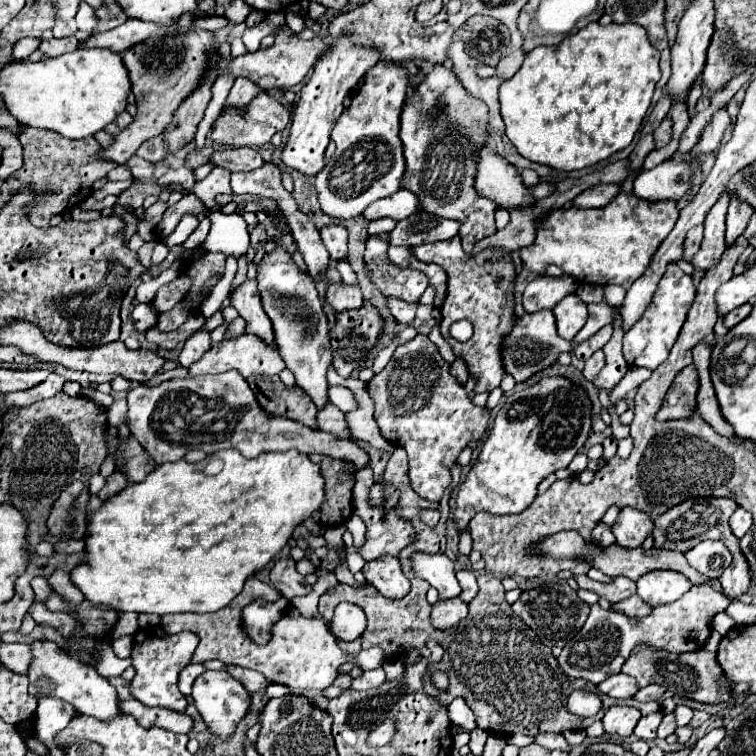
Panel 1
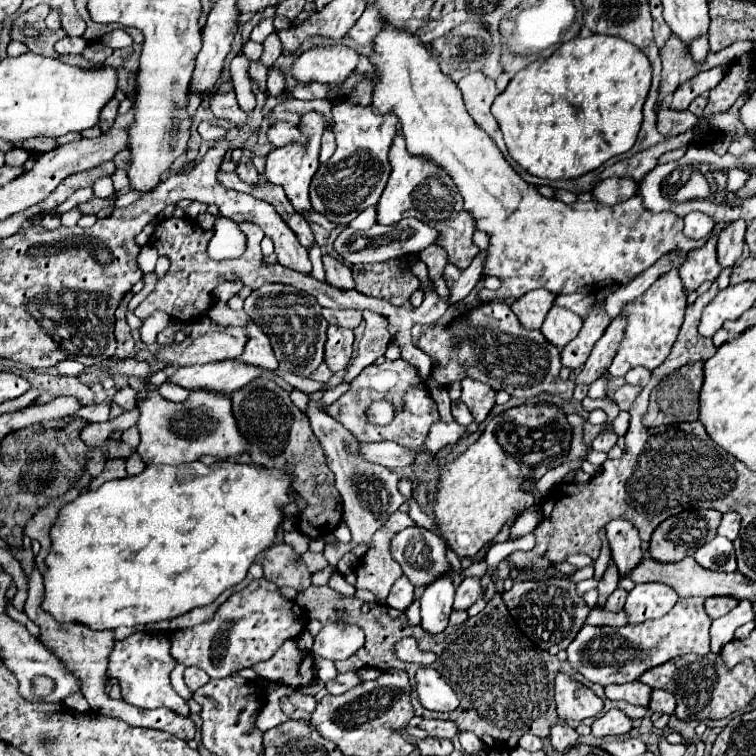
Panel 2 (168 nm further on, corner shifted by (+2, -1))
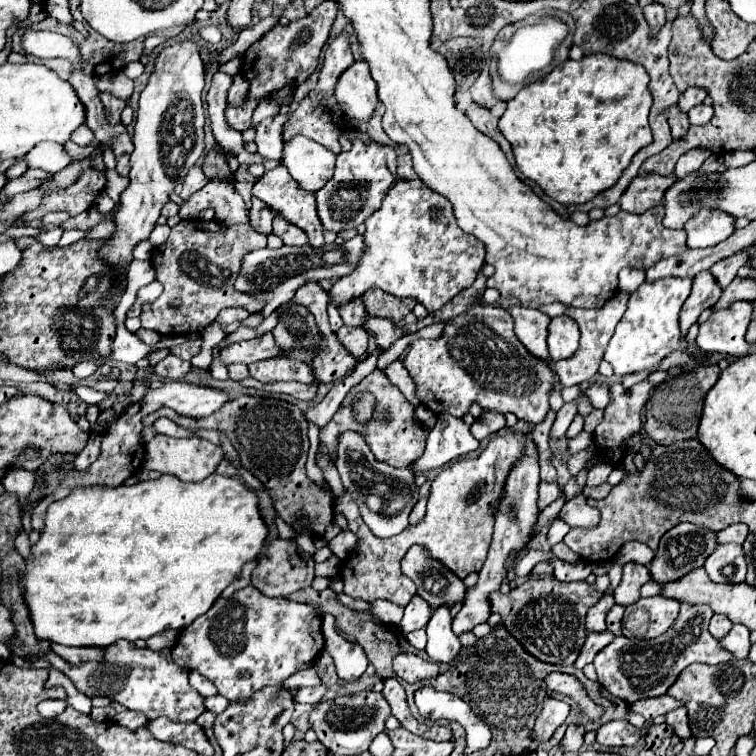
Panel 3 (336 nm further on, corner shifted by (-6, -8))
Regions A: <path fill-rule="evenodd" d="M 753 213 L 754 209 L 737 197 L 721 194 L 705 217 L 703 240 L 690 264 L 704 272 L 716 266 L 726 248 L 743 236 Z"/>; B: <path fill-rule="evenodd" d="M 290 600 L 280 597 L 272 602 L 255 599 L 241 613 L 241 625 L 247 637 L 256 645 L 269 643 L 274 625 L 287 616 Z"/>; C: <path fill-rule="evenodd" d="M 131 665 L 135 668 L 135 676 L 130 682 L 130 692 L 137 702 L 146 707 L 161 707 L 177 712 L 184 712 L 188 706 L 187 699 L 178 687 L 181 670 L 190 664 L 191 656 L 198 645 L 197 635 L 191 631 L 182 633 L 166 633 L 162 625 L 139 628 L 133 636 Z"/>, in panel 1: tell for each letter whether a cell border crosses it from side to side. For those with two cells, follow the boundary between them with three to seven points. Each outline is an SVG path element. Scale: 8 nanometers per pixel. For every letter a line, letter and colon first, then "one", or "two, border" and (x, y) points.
A: two, border (731, 199), (728, 202), (725, 214), (724, 245), (726, 247)
B: one
C: one

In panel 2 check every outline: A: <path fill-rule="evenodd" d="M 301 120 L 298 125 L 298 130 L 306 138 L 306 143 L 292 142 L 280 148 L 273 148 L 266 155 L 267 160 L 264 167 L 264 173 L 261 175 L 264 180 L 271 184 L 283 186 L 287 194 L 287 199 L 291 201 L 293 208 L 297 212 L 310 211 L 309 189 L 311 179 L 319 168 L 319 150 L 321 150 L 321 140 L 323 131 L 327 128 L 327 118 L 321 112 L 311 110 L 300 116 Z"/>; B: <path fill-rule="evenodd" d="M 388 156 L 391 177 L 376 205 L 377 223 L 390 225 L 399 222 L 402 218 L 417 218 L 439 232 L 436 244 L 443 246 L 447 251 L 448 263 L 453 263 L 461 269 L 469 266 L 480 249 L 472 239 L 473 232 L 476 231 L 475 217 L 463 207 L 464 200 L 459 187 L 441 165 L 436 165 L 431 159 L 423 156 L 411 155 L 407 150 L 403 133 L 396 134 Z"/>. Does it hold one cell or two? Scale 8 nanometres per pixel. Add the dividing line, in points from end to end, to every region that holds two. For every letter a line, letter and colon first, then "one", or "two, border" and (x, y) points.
A: one
B: one

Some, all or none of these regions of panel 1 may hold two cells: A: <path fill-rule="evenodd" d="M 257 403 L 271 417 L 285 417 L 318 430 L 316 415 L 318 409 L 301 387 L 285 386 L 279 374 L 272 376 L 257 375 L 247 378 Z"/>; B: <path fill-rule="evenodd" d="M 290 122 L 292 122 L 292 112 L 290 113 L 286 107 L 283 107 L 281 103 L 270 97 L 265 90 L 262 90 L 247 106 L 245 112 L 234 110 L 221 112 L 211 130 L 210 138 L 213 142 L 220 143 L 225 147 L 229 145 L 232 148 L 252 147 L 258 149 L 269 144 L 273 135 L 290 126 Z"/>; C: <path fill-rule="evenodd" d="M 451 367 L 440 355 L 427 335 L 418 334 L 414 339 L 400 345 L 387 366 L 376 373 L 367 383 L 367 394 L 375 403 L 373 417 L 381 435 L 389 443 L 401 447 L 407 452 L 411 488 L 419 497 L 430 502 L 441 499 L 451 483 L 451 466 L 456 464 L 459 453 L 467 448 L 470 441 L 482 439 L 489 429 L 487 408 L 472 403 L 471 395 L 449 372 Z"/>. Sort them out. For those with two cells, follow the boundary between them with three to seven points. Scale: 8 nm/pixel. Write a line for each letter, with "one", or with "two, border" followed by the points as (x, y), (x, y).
A: one
B: one
C: one

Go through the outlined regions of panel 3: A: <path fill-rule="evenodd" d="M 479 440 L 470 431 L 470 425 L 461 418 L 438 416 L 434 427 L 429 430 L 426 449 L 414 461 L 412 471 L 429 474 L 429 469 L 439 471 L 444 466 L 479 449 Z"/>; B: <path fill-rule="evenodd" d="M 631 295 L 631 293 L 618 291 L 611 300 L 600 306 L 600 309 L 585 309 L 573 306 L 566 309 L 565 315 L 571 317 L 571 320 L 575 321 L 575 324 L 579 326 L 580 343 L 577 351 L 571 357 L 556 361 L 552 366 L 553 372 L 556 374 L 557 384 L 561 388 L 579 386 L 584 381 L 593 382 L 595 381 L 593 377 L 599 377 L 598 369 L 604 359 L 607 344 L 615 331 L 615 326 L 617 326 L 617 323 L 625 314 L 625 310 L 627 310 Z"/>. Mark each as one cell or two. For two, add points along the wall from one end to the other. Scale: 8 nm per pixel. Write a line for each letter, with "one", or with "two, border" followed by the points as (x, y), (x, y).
A: one
B: one

